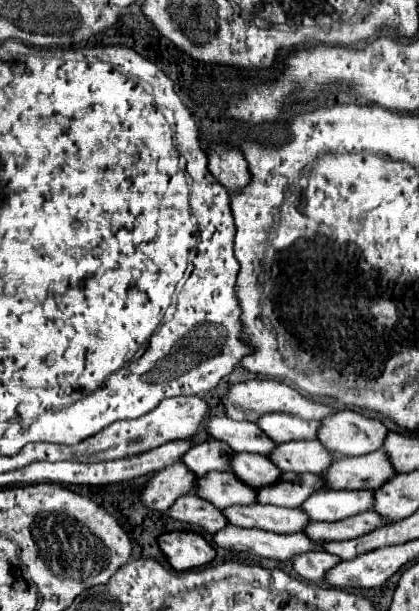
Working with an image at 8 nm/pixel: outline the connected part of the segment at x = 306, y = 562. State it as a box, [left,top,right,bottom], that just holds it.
[291,550,341,584]

